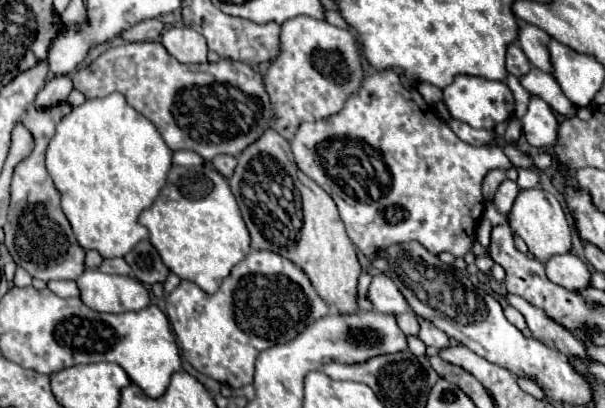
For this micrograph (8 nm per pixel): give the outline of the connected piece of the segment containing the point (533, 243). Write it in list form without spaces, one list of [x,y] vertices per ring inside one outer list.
[[[541,188],[531,190],[519,190],[513,208],[509,212],[509,226],[511,230],[521,236],[529,248],[529,252],[539,260],[547,262],[555,254],[565,254],[571,250],[571,230],[565,218],[565,212],[559,204],[559,200]]]

